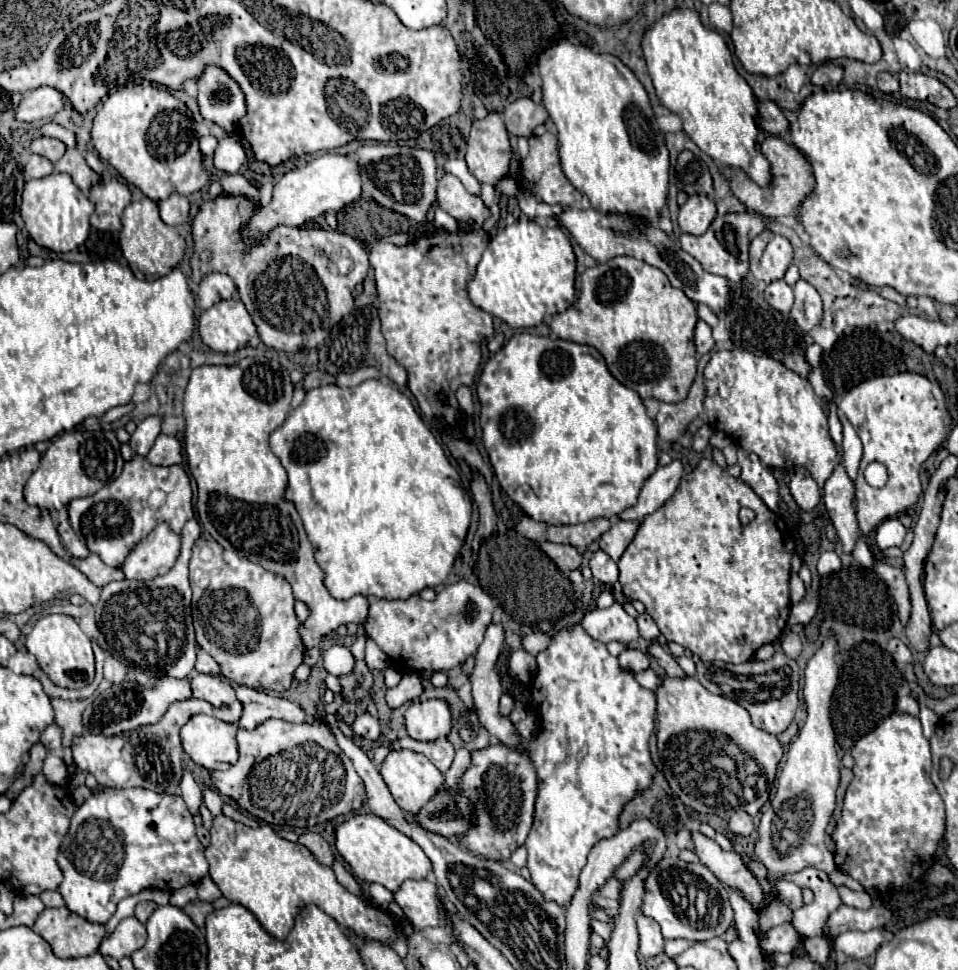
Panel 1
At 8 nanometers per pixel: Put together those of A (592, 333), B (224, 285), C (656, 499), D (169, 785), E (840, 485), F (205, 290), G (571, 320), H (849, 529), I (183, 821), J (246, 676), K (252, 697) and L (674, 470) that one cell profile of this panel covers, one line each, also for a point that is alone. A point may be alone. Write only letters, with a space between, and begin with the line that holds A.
A G
B F
C L
D
E H
I
J
K

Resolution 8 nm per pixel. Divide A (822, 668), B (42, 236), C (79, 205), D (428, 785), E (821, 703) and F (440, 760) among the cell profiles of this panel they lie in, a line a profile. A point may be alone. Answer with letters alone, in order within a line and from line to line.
A E
B C
D
F

